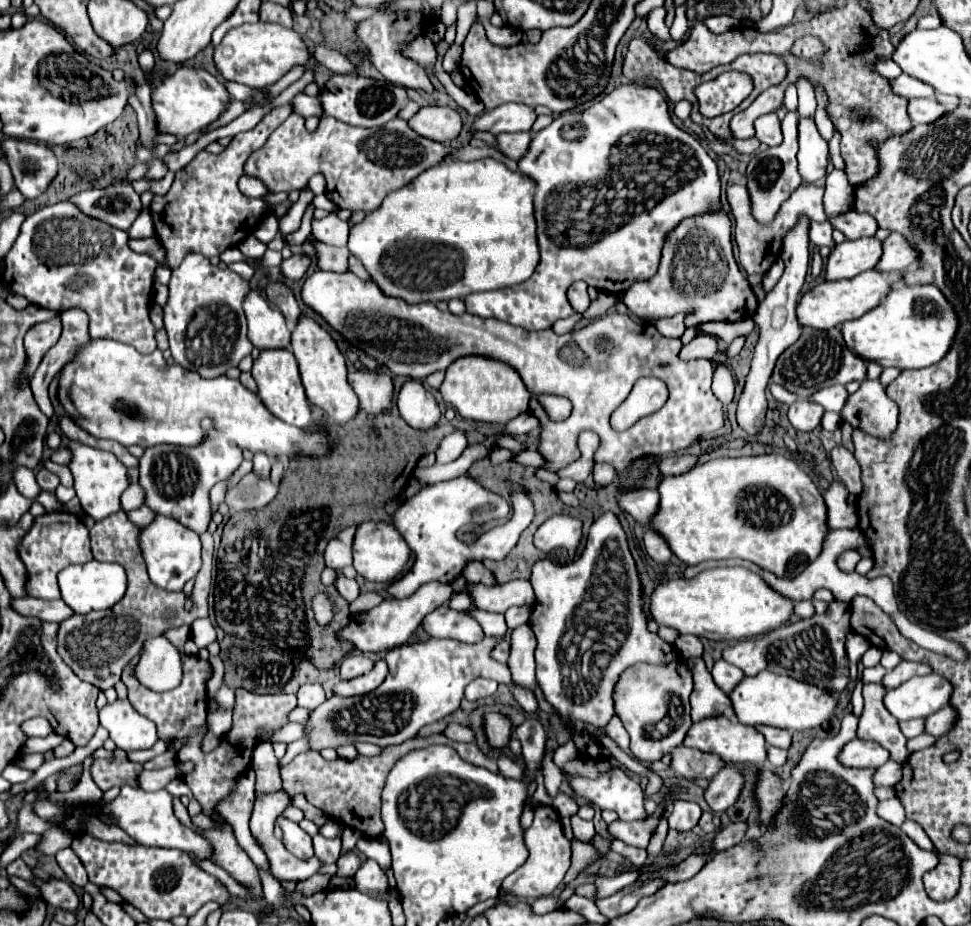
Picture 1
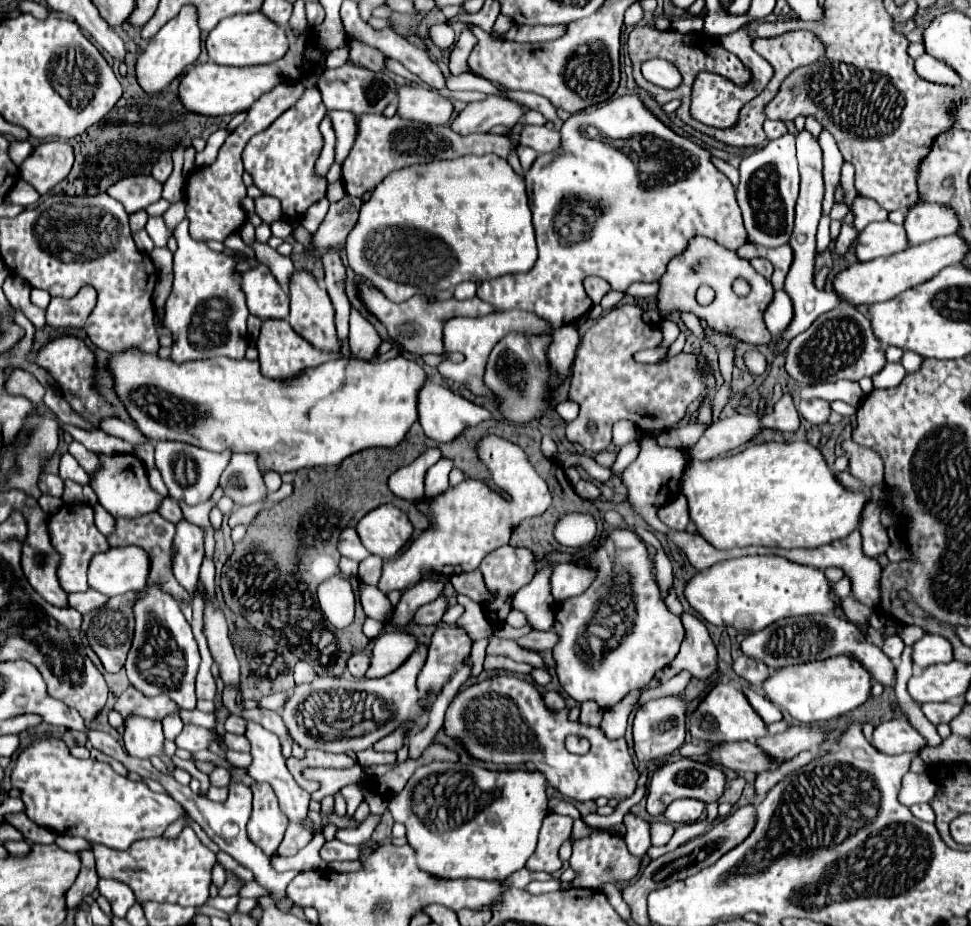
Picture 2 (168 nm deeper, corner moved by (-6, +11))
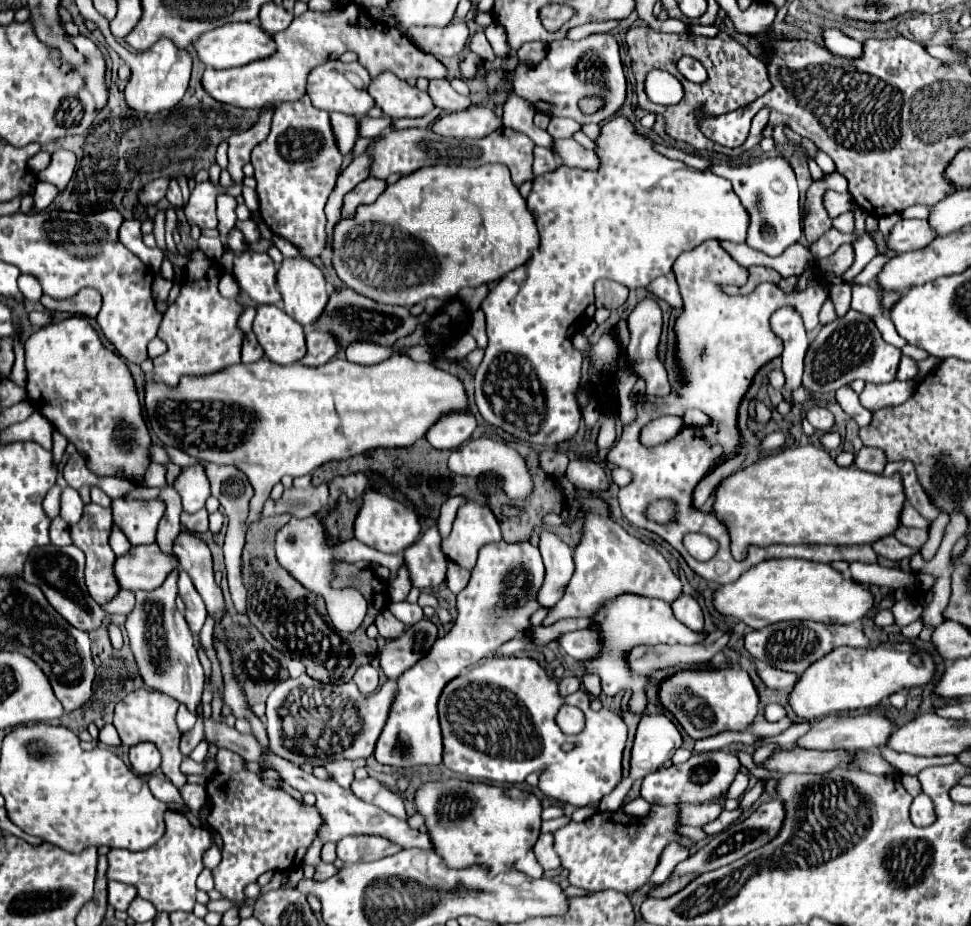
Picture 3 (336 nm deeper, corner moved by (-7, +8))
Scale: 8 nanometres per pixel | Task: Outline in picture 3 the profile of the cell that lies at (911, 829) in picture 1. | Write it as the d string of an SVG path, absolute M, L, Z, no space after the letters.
M919 794L913 804L911 804L911 820L915 826L929 826L935 822L935 812L933 812L933 802L927 794Z

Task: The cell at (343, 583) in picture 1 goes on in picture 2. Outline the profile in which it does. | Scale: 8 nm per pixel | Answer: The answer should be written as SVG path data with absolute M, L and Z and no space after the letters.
M360 581L360 603L364 607L364 613L376 621L386 623L388 617L392 615L392 603L388 601L388 597L374 585L366 585L364 581Z

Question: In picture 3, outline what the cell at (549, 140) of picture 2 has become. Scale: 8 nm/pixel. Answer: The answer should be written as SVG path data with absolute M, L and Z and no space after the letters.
M573 138L555 140L555 154L565 166L583 168L583 170L597 170L601 166L599 156L593 150L585 150Z

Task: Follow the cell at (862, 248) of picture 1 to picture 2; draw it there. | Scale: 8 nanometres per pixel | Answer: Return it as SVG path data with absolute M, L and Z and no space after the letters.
M892 221L870 223L858 233L856 259L872 261L876 257L898 253L902 249L906 249L906 233L902 225L894 225Z

